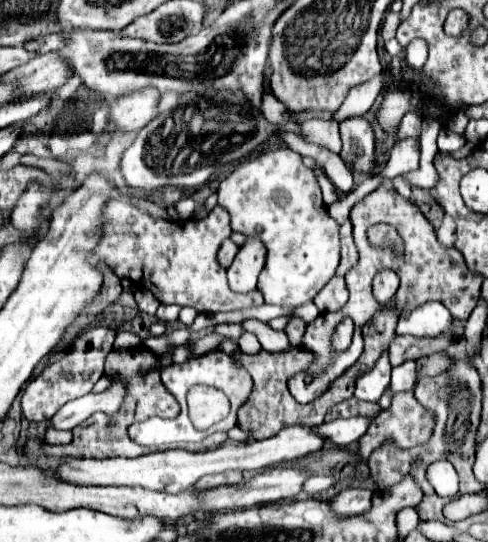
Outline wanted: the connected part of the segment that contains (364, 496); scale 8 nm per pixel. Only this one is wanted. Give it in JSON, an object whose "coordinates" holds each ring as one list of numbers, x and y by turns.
{"coordinates":[[347,489,347,491,333,495,331,505,335,513,339,513,341,517,345,515,351,517,351,515,359,515,367,511,371,507,371,497,373,497,373,491,369,489]]}

